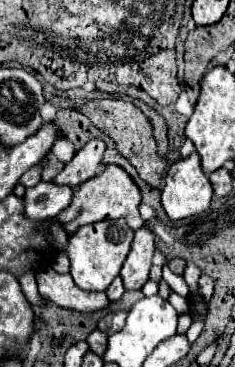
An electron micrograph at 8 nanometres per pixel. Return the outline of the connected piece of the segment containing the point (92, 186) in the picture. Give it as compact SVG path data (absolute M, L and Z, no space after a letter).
M108 165L100 175L84 181L84 185L78 185L74 191L74 199L70 207L66 207L56 219L60 219L66 225L68 233L74 233L80 225L96 223L102 219L126 219L130 229L140 229L144 225L138 205L142 201L138 185L132 181L132 177L118 165Z

